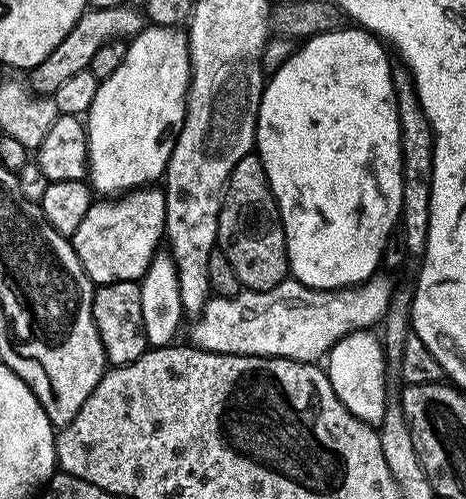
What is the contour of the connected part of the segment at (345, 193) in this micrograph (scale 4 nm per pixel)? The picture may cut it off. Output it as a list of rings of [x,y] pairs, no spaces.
[[[343,26],[339,32],[329,32],[328,34],[313,36],[311,40],[305,41],[301,46],[295,47],[294,53],[288,58],[288,62],[284,62],[284,66],[280,66],[272,73],[269,79],[265,81],[262,89],[262,101],[260,102],[260,110],[258,111],[258,125],[256,126],[256,134],[254,135],[254,146],[257,156],[264,166],[264,174],[270,183],[270,192],[274,196],[275,202],[278,203],[278,219],[281,220],[282,229],[286,235],[286,257],[290,263],[289,275],[309,288],[337,290],[361,284],[362,281],[370,279],[371,276],[379,271],[380,265],[383,263],[386,245],[391,239],[390,231],[393,228],[395,231],[402,214],[402,143],[400,142],[400,122],[398,121],[398,107],[394,101],[394,73],[392,71],[392,63],[390,64],[385,51],[387,52],[387,49],[384,47],[383,41],[379,40],[373,32],[368,32],[366,29],[357,26]]]

